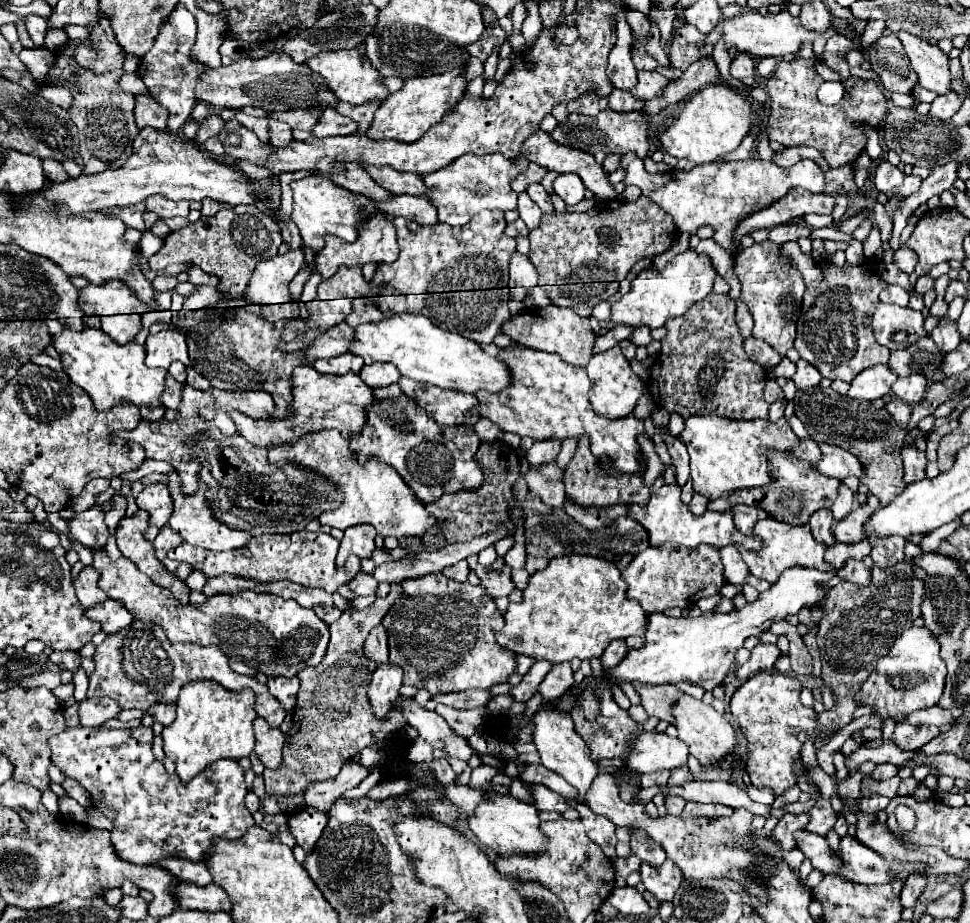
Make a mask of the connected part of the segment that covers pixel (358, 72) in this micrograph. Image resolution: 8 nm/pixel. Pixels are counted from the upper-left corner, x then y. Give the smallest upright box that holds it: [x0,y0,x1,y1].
[304,50,388,104]

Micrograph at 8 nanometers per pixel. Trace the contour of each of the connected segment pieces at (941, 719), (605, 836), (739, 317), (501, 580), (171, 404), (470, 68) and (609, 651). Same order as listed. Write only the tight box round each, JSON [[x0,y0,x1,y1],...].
[[910,706,954,726],[570,802,616,860],[736,300,752,340],[467,554,514,596],[160,374,184,410],[466,58,484,80],[602,640,628,668]]

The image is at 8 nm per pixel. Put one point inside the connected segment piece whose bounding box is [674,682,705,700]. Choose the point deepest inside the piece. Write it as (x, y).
(693, 690)

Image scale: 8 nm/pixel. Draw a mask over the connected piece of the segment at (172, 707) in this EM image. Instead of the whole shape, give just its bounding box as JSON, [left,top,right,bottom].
[148,702,176,726]

